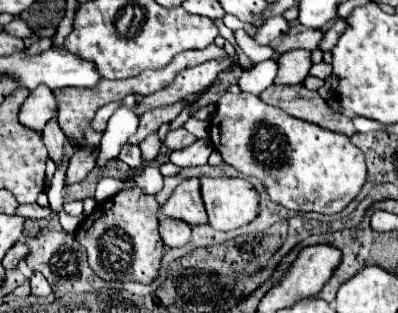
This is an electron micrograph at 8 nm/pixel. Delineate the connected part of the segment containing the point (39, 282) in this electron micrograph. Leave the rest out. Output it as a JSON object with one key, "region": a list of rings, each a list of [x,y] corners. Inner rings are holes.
{"region":[[[34,271],[34,275],[30,277],[30,287],[32,287],[34,295],[48,295],[52,291],[46,277],[42,277],[38,271]]]}

